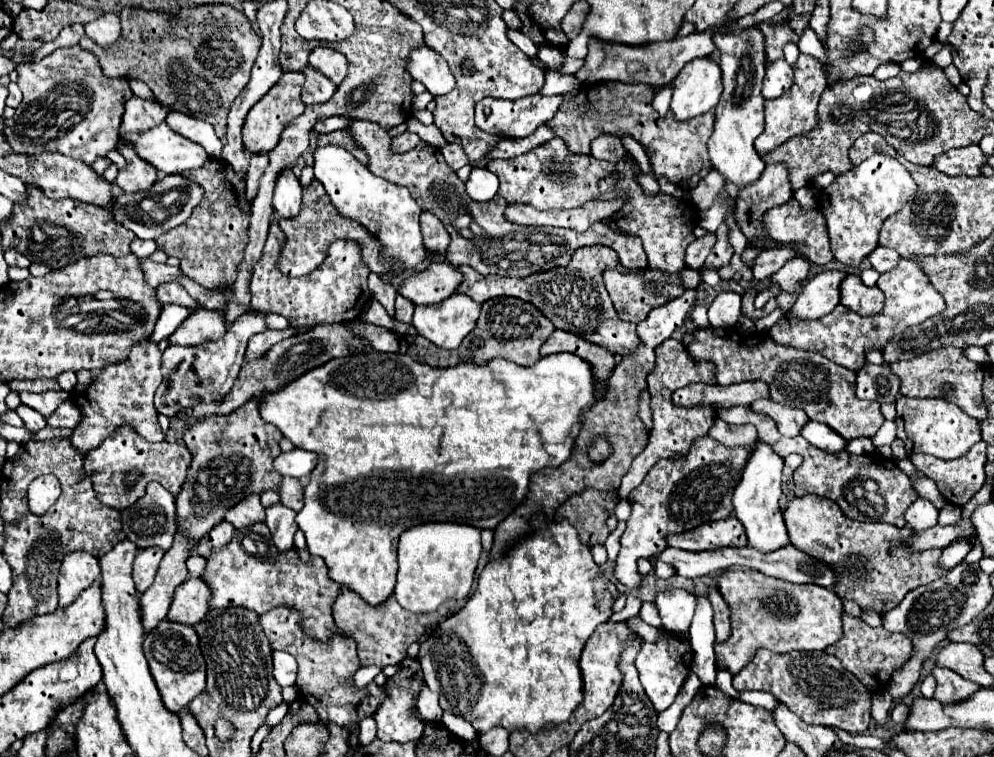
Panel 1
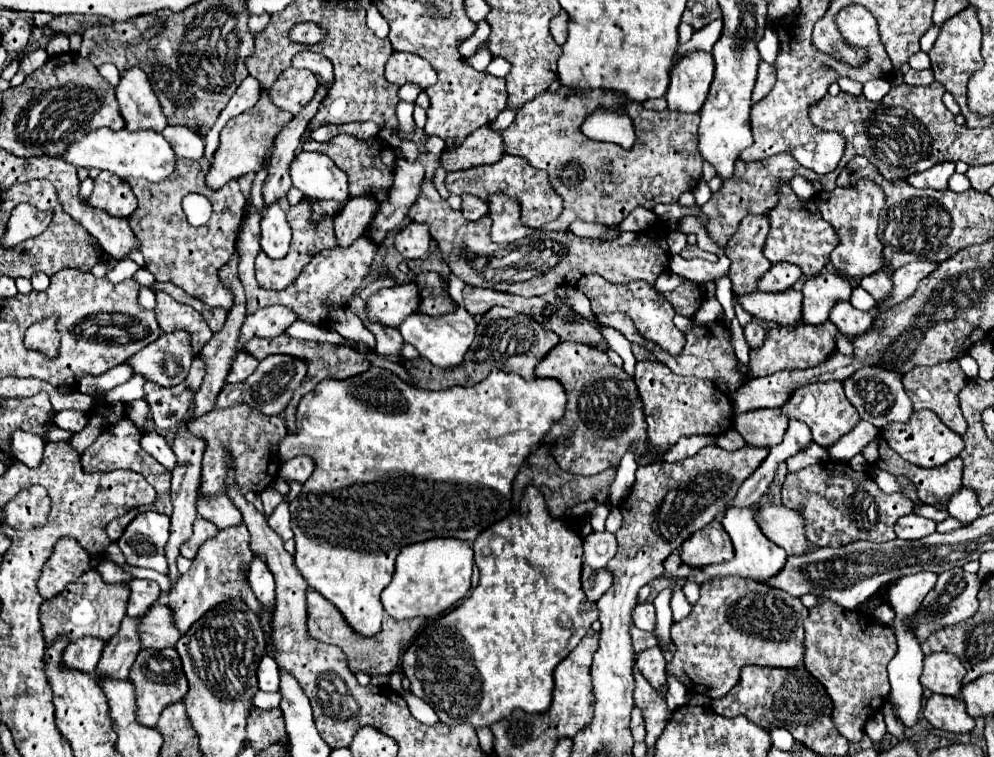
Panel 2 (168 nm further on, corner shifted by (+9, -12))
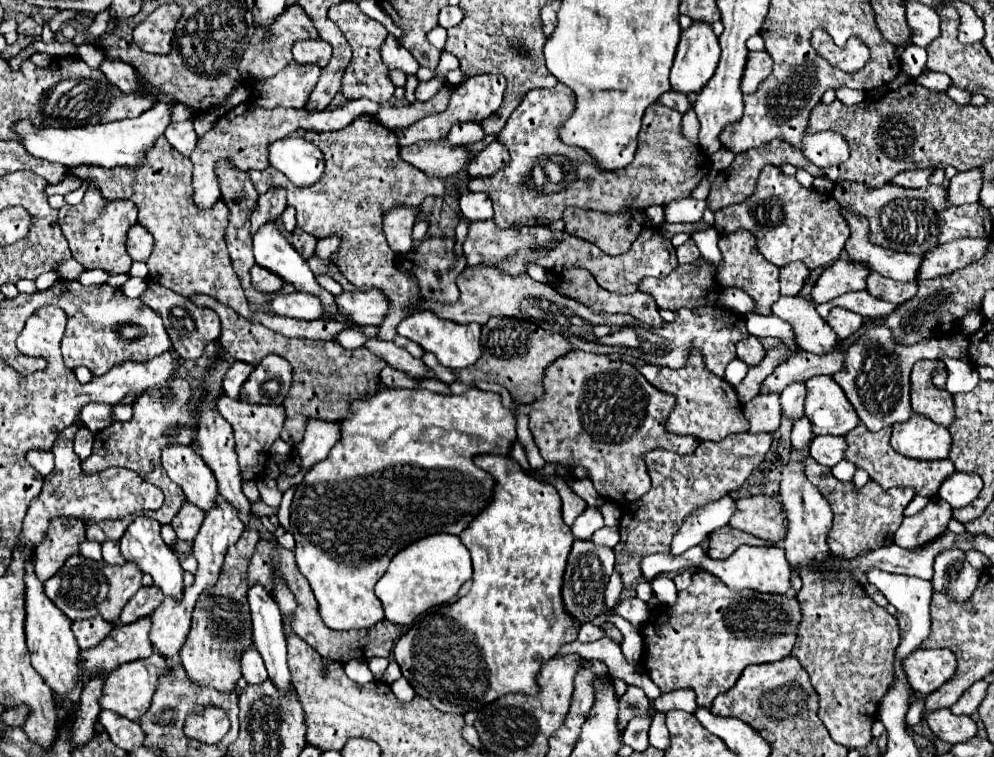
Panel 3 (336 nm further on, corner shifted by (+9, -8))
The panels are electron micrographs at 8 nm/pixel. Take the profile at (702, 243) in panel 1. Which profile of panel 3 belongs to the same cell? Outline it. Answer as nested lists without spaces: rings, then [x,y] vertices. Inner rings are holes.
[[[688,240],[686,244],[682,244],[680,248],[676,248],[678,254],[678,262],[680,264],[688,264],[688,262],[696,262],[700,258],[700,252],[696,248],[696,244],[692,240]]]

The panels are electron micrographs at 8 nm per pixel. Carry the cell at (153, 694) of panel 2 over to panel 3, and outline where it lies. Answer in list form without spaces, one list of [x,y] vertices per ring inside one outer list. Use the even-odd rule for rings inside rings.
[[[154,652],[150,658],[134,660],[134,662],[126,662],[122,666],[118,666],[114,672],[110,672],[108,686],[104,686],[104,698],[100,698],[102,708],[112,710],[128,720],[138,722],[140,716],[144,716],[152,704],[152,696],[154,696],[154,690],[158,686],[158,680],[164,674],[170,674],[170,670],[172,670],[172,666],[168,664],[168,658],[162,656],[160,652]]]

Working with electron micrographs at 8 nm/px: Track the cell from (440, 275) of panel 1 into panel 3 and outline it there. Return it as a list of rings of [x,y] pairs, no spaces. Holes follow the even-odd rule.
[[[378,288],[368,292],[344,292],[336,298],[340,310],[348,314],[360,326],[380,326],[390,310],[390,300]]]

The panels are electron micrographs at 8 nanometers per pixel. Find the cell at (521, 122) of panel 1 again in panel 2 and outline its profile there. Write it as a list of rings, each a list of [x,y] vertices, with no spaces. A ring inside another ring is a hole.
[[[482,126],[474,130],[458,148],[444,150],[440,156],[440,164],[448,170],[468,170],[480,164],[492,164],[502,158],[504,146],[500,132],[492,132],[490,126]]]

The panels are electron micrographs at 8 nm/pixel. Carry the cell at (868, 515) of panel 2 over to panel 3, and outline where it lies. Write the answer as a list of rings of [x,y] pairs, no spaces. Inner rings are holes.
[[[812,456],[804,460],[804,474],[832,506],[834,524],[828,532],[828,548],[832,554],[852,558],[852,554],[860,554],[860,550],[872,550],[876,546],[888,546],[894,542],[892,540],[894,532],[904,520],[904,508],[914,498],[914,490],[908,488],[884,490],[874,480],[868,480],[862,488],[854,488],[852,482],[838,480],[828,466],[818,464]]]

